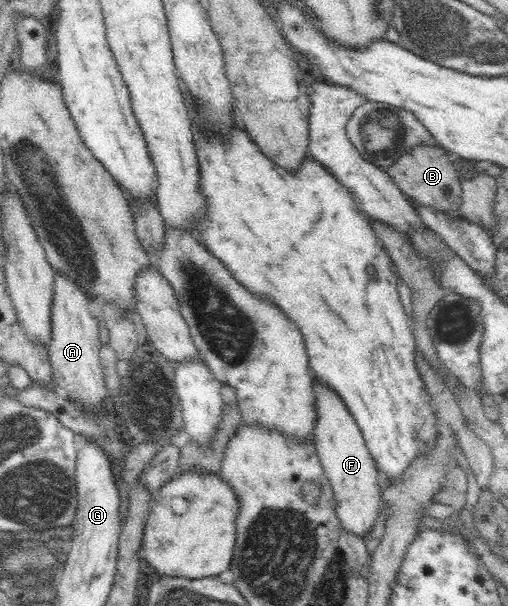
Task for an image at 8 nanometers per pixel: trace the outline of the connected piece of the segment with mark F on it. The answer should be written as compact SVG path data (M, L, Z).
M314 378L314 393L318 418L312 441L330 484L335 514L344 531L368 541L378 514L383 509L383 490L378 485L375 460L365 445L361 430L337 392Z

